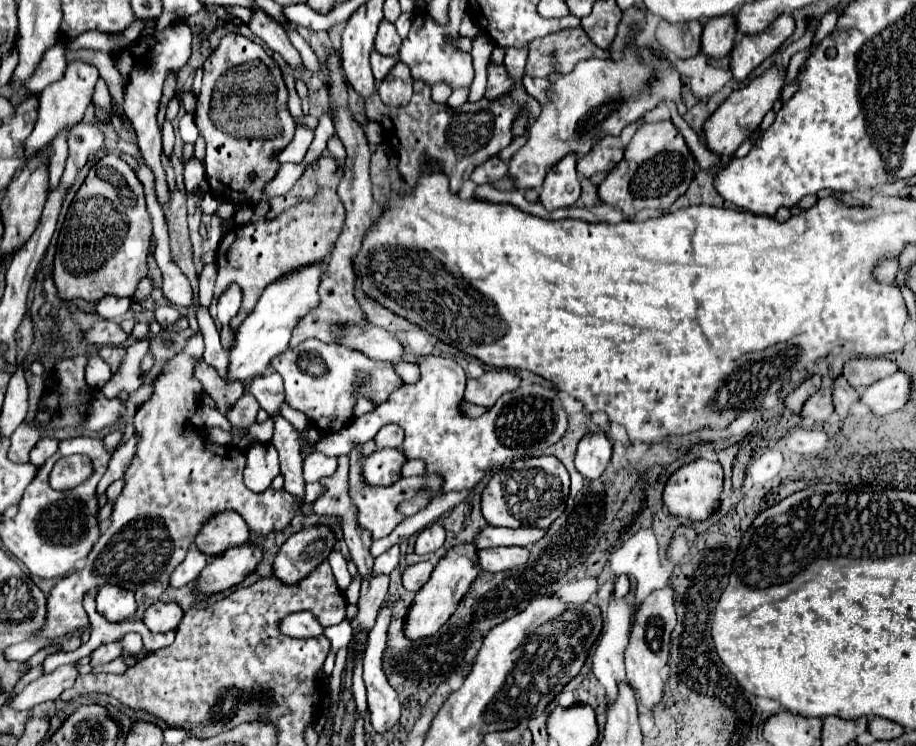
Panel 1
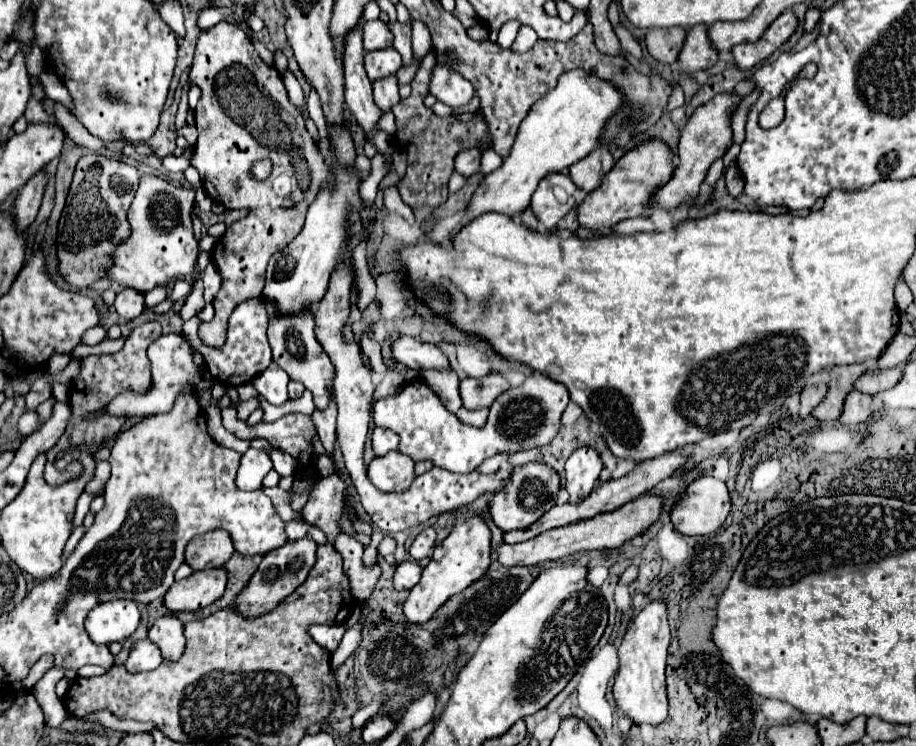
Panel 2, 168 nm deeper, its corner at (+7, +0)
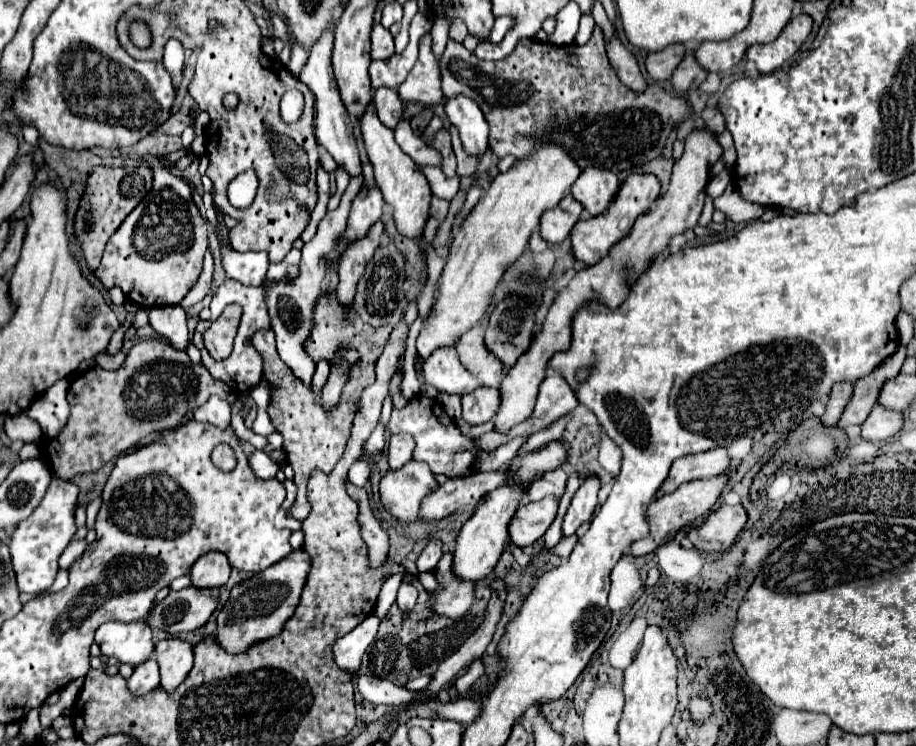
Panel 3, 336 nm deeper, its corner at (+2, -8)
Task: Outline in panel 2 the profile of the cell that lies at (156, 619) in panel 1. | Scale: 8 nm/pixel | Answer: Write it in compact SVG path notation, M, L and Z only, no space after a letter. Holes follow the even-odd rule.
M173 615L159 617L149 629L149 639L159 647L163 661L177 661L183 655L183 623Z

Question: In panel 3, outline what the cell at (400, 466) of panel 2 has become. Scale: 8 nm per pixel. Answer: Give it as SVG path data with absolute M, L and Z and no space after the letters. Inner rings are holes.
M410 459L402 469L388 471L380 481L382 505L400 521L414 523L420 501L438 487L426 463Z

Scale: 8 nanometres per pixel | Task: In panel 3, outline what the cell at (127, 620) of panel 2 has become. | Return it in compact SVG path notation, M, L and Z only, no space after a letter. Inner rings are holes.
M108 621L96 631L96 643L106 657L116 657L120 663L138 665L146 661L152 651L152 631L146 621Z

